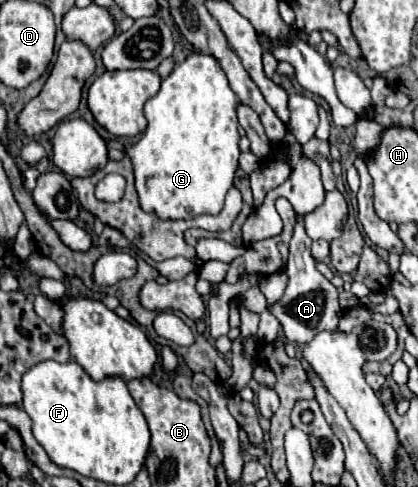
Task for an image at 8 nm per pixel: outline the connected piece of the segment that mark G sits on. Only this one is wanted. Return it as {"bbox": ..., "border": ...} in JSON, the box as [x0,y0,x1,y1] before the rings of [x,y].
{"bbox":[109,54,239,220],"border":[[[189,54],[185,58],[185,62],[181,64],[175,64],[173,72],[161,82],[161,90],[151,98],[147,100],[145,104],[145,118],[149,122],[147,130],[143,132],[141,140],[135,142],[135,144],[123,144],[117,140],[109,141],[109,145],[112,148],[119,149],[121,152],[125,152],[125,156],[131,158],[133,166],[135,166],[135,188],[137,188],[137,194],[139,194],[139,204],[145,212],[153,212],[155,216],[161,216],[161,220],[187,220],[187,218],[195,218],[195,216],[201,216],[201,214],[217,214],[221,212],[223,208],[223,198],[227,194],[227,190],[233,186],[233,176],[235,176],[235,170],[237,170],[237,160],[239,160],[239,134],[237,134],[237,114],[235,114],[235,106],[237,106],[237,96],[235,92],[229,88],[229,82],[225,78],[225,72],[219,68],[217,60],[213,56],[203,56],[203,54]]]}

